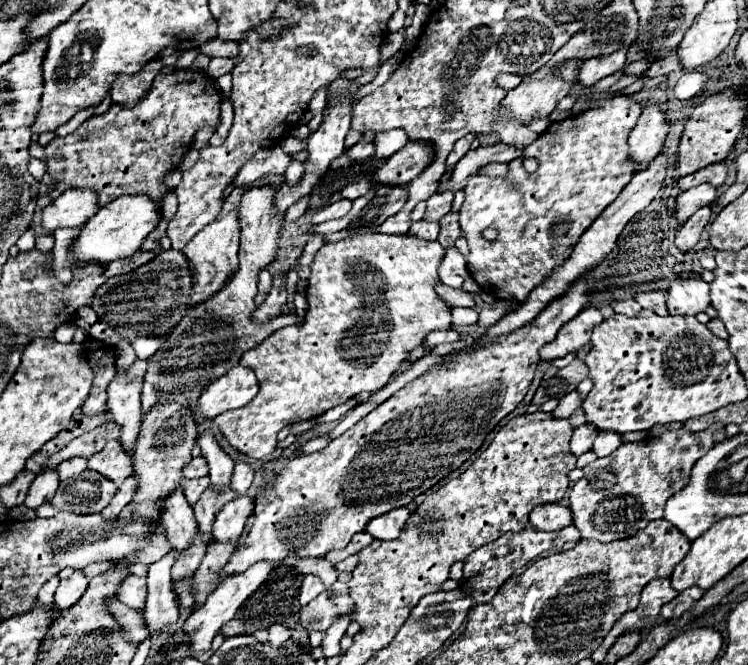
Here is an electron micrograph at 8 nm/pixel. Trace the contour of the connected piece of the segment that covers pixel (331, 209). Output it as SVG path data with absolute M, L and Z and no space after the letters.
M340 199L324 209L320 209L314 217L312 217L312 223L322 223L322 221L328 221L328 219L338 219L342 215L346 215L352 207L352 201L350 199Z

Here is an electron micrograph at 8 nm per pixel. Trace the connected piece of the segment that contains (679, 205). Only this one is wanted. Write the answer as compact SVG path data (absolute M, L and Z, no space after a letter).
M696 185L688 191L682 191L676 199L676 219L682 225L690 215L694 215L700 207L710 205L716 199L718 191L714 185Z

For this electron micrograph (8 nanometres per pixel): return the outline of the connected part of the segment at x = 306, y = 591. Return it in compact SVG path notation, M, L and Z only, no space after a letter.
M310 573L304 575L302 585L300 585L300 595L298 595L300 605L306 605L310 599L316 597L316 593L322 593L322 591L324 591L324 585L316 575L310 575Z

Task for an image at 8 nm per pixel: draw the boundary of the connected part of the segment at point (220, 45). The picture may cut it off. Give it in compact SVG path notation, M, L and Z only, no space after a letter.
M218 37L212 41L206 41L200 47L202 53L210 55L210 57L234 57L238 53L238 45L234 41L220 41Z

